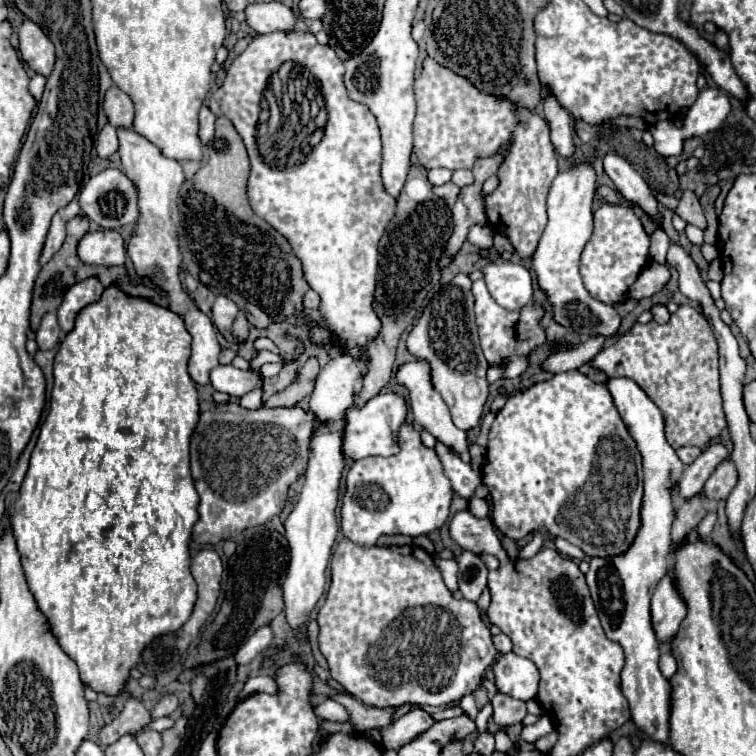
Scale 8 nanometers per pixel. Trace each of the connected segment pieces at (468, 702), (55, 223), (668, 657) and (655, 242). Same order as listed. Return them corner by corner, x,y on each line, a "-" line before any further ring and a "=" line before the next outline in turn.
468,692
466,696
462,696
462,700
460,700
460,708
474,720
476,718
476,712
478,712
478,708
476,708
476,702
474,702
474,696
=
56,214
50,224
50,230
48,230
42,254
40,254
40,264
46,264
60,250
64,238
66,238
66,222
=
668,650
662,652
662,658
660,658
660,670
662,670
662,676
664,676
664,678
674,676
674,672
676,672
676,660
674,660
674,656
672,656
=
658,228
654,234
652,234
652,242
650,242
650,256
660,262
660,264
666,264
666,252
668,252
668,246
670,246
670,240
666,236
666,232
662,228

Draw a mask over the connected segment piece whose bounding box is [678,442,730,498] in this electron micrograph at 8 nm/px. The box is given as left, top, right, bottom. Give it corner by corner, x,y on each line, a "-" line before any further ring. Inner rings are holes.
710,444
690,466
686,466
680,482
678,482
678,492
682,498
690,498
694,494
698,494
706,480
710,478
710,474
718,468
718,464
722,464
724,460
730,458
730,452
724,444

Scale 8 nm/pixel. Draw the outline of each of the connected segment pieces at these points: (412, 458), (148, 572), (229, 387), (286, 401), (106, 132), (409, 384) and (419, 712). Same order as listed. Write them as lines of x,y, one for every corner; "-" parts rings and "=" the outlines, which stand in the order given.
406,422
402,424
398,432
398,446
400,452
388,458
382,456
372,456
364,460
356,460
352,468
346,474
346,494
342,496
342,532
346,538
350,538
358,546
374,546
376,540
384,534
406,534
406,536
420,536
428,534
432,530
438,530
446,518
448,518
448,508
450,508
450,498
454,490
450,492
450,480
446,478
442,464
432,448
426,448
420,440
420,434
416,428
=
110,284
108,288
104,288
102,292
102,298
96,300
94,304
88,304
86,308
82,308
82,312
78,314
76,318
76,324
74,324
74,330
70,330
64,340
60,342
60,350
54,358
54,388
52,388
52,402
50,402
50,412
40,428
40,438
36,442
36,448
32,452
32,458
30,458
30,468
26,472
26,478
22,482
22,488
20,488
20,498
14,506
14,516
12,516
12,528
14,528
14,538
16,538
16,544
18,544
18,552
22,556
22,568
26,572
26,580
28,580
28,586
38,602
38,608
46,614
48,622
52,624
52,632
56,634
62,650
78,664
80,668
80,678
84,684
92,686
96,692
106,692
110,696
118,694
128,678
128,670
138,662
140,658
140,652
144,650
144,646
154,638
154,636
160,636
160,634
168,634
168,632
176,632
192,614
192,608
194,608
194,602
196,602
196,582
190,574
190,532
192,532
192,526
196,524
198,520
198,512
196,512
196,506
198,506
198,492
194,488
194,482
192,482
192,476
190,476
190,436
198,424
198,392
196,392
196,384
194,380
190,378
188,374
188,358
190,358
190,332
186,332
186,324
182,320
182,316
178,316
176,312
172,312
170,308
162,306
162,304
154,304
150,298
142,298
142,296
130,296
126,292
122,292
122,288
118,284
=
230,364
226,366
216,366
210,372
210,382
216,390
226,392
234,398
240,398
248,392
252,392
254,388
262,388
264,386
264,378
258,370
250,368
250,370
240,370
234,368
=
310,358
304,368
300,370
300,376
292,382
292,386
288,386
284,392
278,392
274,396
270,396
262,406
264,408
276,408
276,406
296,406
300,400
304,400
306,396
310,396
310,392
314,390
314,380
320,372
318,360
=
106,124
100,134
98,134
98,142
96,142
96,152
100,158
108,158
110,154
114,154
118,150
118,136
116,136
116,128
112,124
=
418,358
412,360
412,362
404,362
402,366
398,366
398,370
394,374
394,380
408,390
416,424
420,424
422,428
426,428
436,440
448,444
454,452
464,452
466,450
466,432
458,430
452,424
448,406
444,404
440,392
432,386
432,380
430,380
430,364
426,364
426,360
418,360
=
414,706
404,716
396,718
390,726
382,728
384,746
398,750
402,744
406,744
406,742
414,740
418,734
426,732
434,722
436,720
426,710
422,710
420,706

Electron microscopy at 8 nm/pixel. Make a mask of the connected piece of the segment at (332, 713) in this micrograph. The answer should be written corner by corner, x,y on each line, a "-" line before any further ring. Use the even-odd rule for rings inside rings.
326,700
324,704
320,704
318,708
314,708
316,714
324,720
332,720
332,722
350,722
350,714
346,712
346,708
342,708
342,704
338,704
336,700

